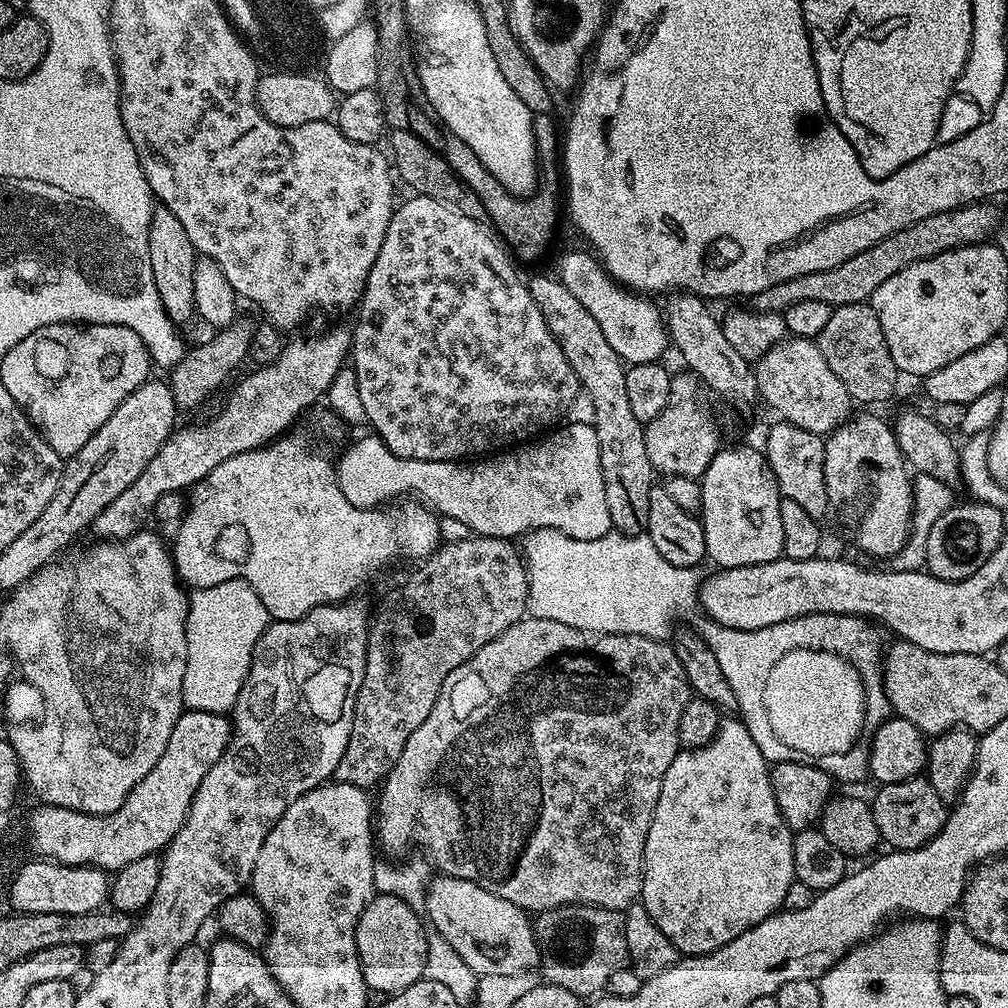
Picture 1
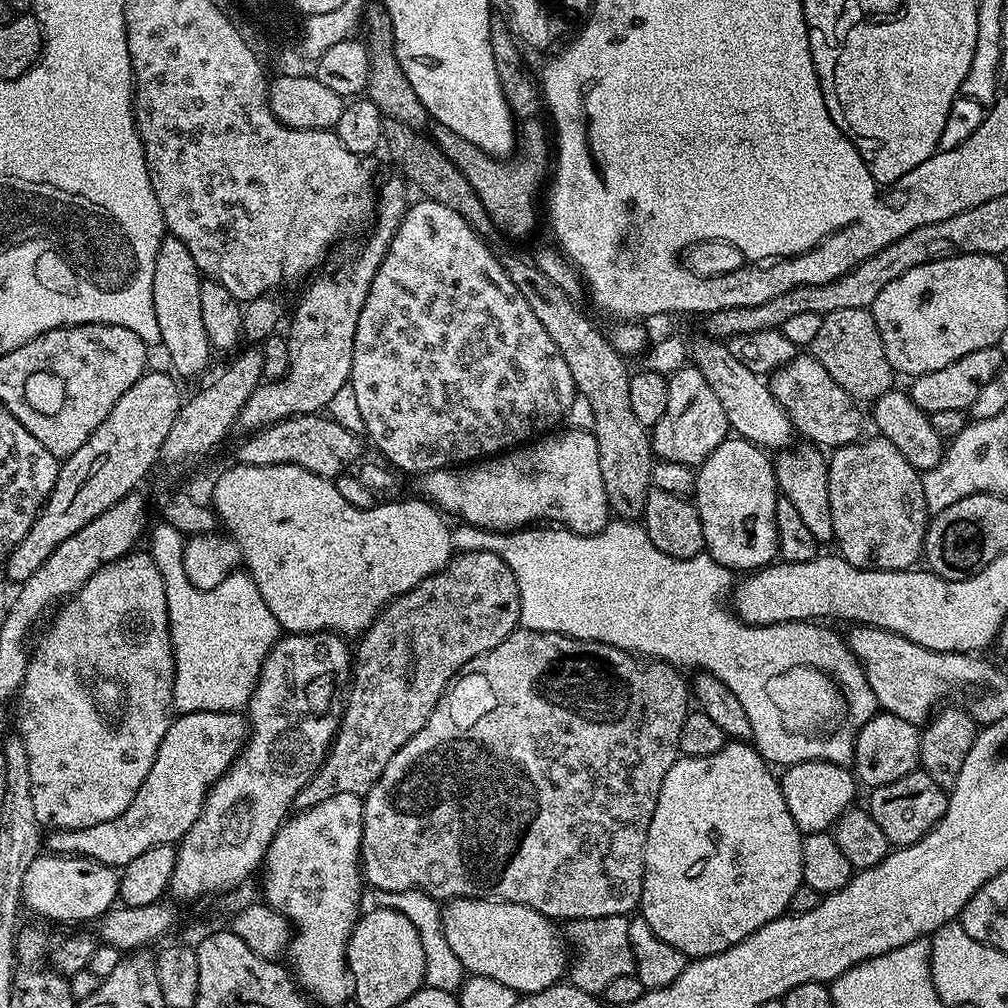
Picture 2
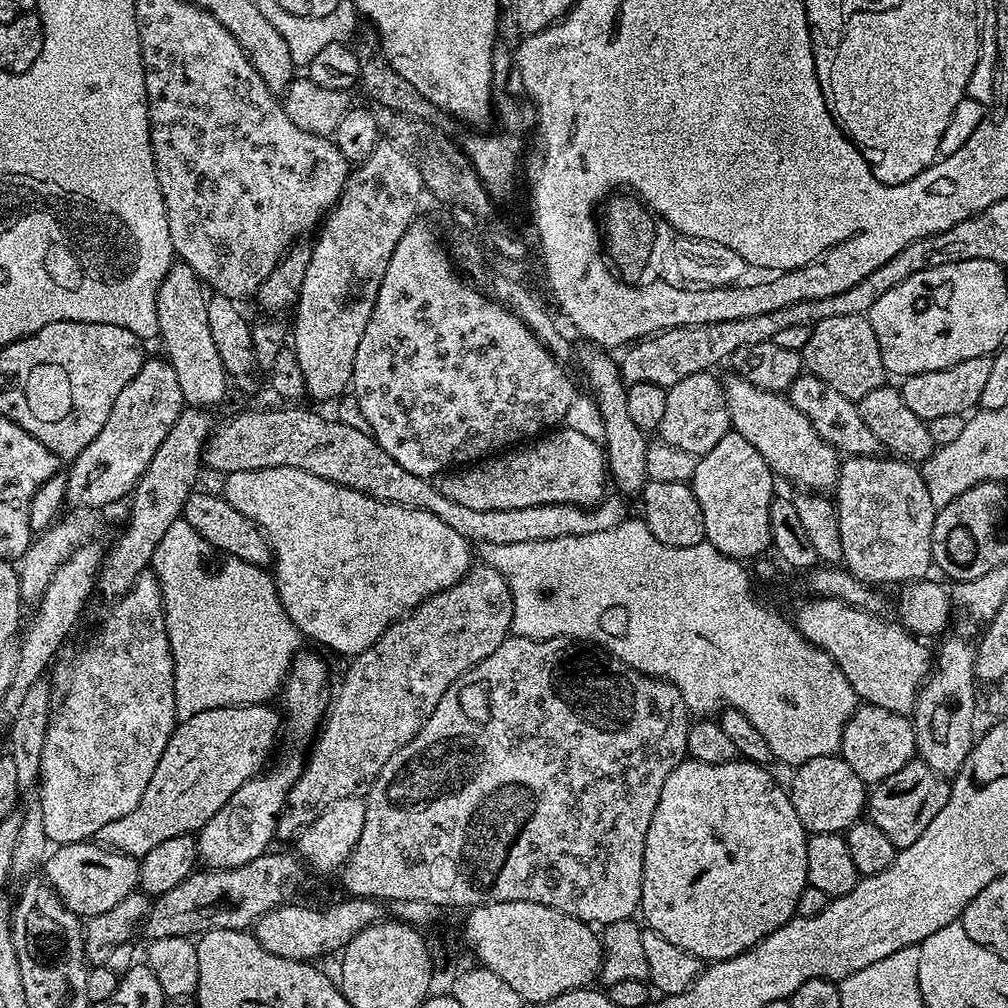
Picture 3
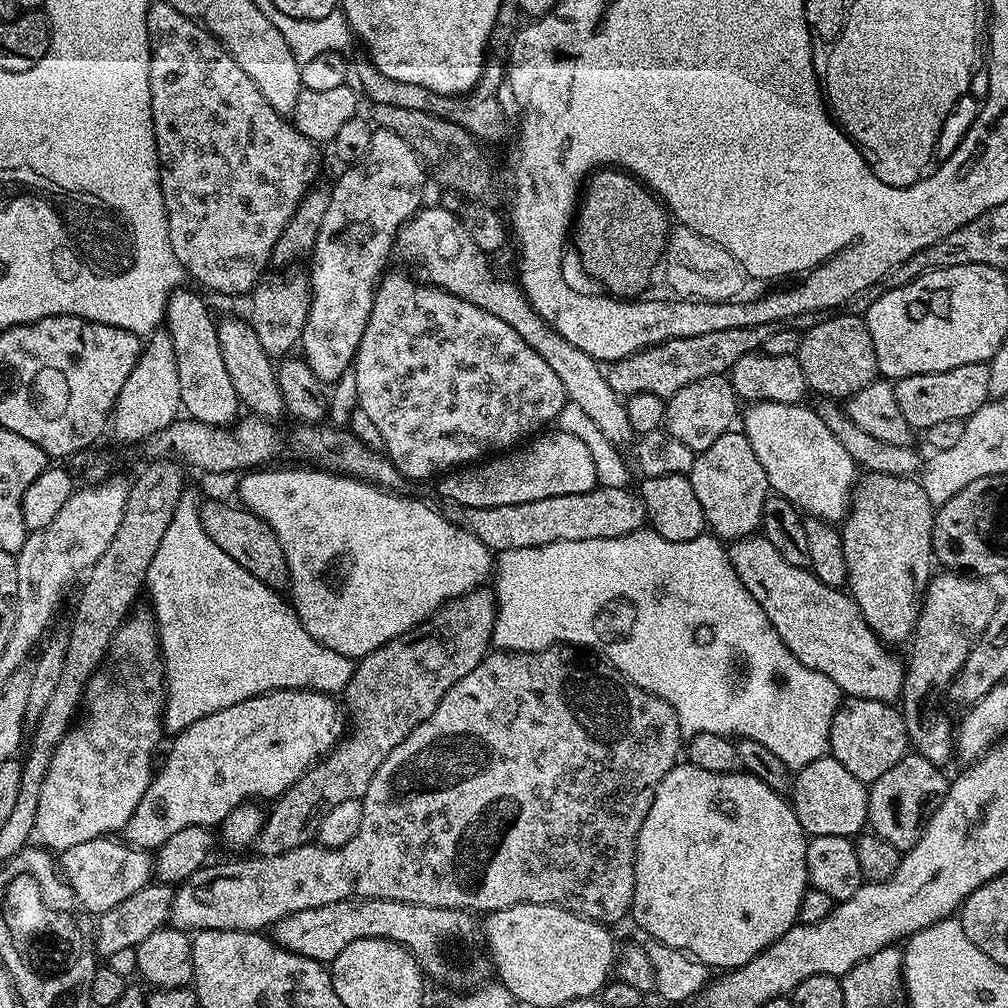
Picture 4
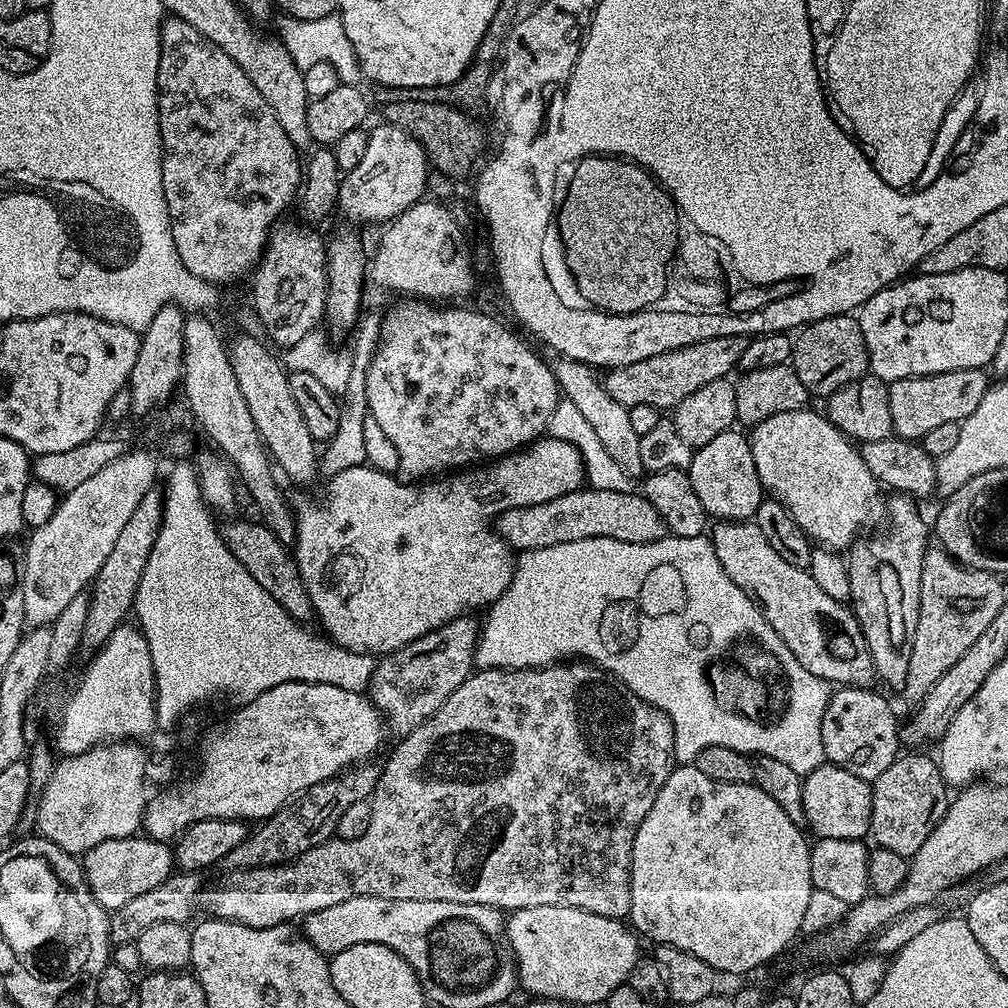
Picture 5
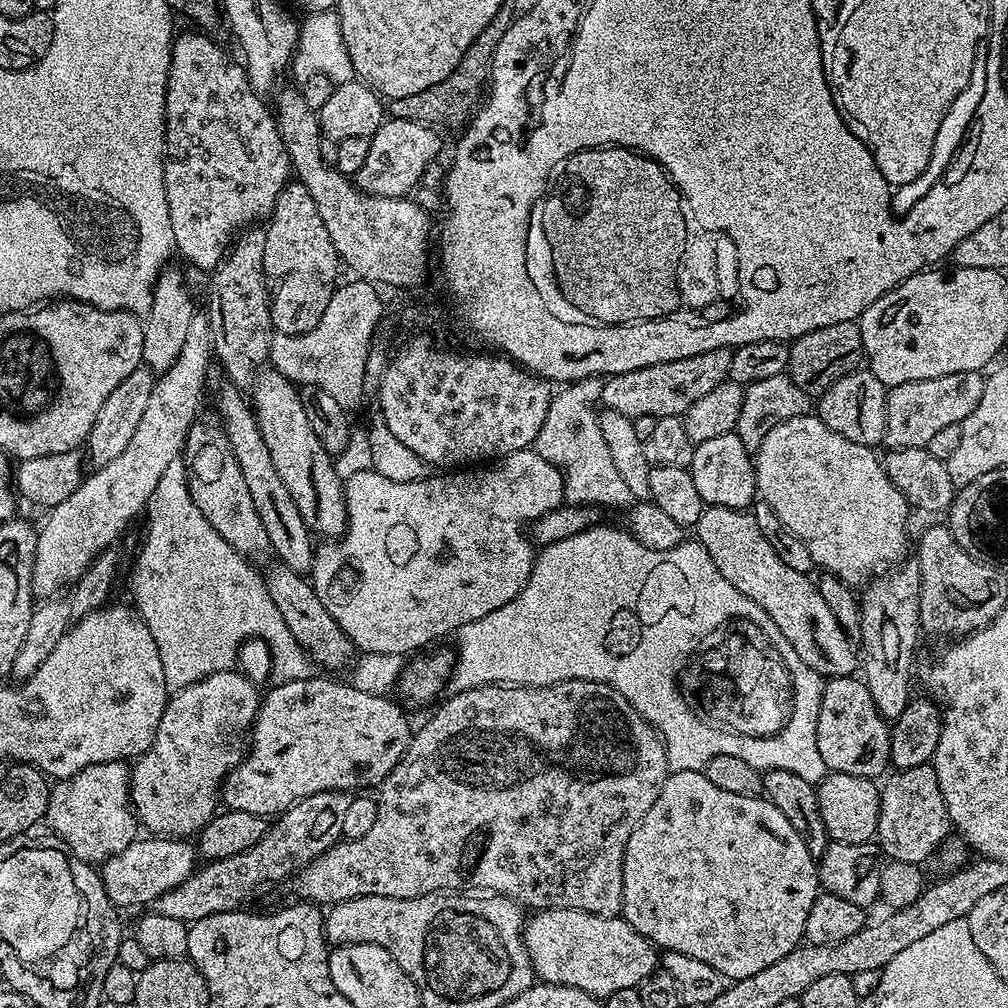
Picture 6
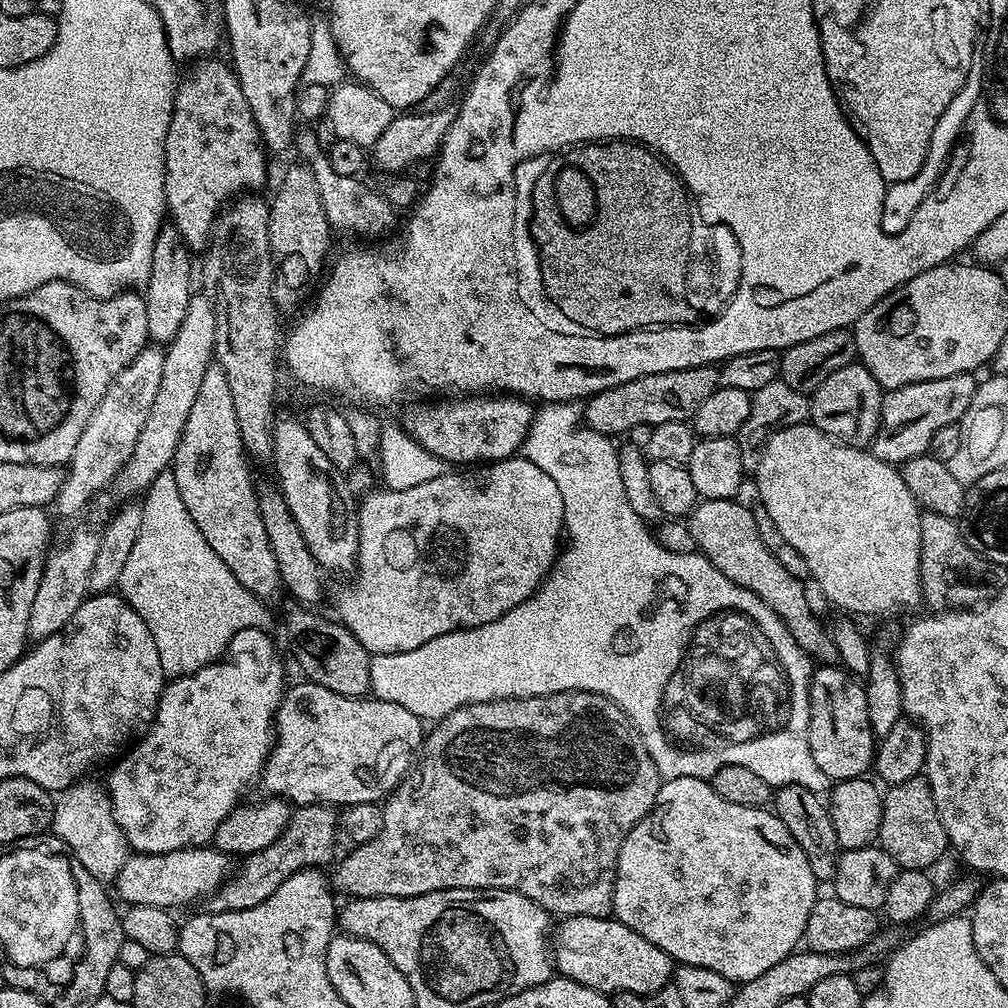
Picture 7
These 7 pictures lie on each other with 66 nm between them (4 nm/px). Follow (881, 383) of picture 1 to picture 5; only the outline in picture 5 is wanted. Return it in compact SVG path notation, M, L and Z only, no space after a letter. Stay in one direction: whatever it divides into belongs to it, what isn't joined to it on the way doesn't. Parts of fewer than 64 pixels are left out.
M855 315L831 316L816 320L812 324L806 324L795 333L794 343L792 345L792 359L790 367L798 374L802 386L813 397L821 396L827 398L832 393L844 388L848 384L853 384L856 380L861 380L869 375L868 351L866 350L866 338L862 338L862 326Z

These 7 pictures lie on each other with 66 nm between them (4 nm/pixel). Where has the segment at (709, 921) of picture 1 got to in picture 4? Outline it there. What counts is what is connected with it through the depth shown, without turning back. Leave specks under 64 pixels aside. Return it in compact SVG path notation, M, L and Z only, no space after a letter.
M687 762L677 763L675 768L671 768L666 774L666 778L662 778L662 782L658 786L658 790L654 794L654 802L650 806L650 814L646 814L646 822L642 824L642 830L638 834L638 842L636 843L636 881L634 882L634 898L632 899L631 919L636 919L636 924L657 944L665 944L666 946L674 946L683 952L689 952L695 960L701 960L707 964L709 969L731 970L733 968L741 968L746 966L746 962L750 962L759 952L766 950L778 938L782 938L782 934L786 934L786 930L790 930L797 924L800 918L800 907L802 906L802 898L804 893L808 891L810 885L808 882L808 871L806 870L806 846L809 837L802 830L802 826L798 822L798 818L794 814L791 803L781 793L770 790L770 786L766 786L766 782L762 782L758 778L754 778L749 772L743 770L739 772L731 772L730 774L710 774L710 770L702 770L698 766Z

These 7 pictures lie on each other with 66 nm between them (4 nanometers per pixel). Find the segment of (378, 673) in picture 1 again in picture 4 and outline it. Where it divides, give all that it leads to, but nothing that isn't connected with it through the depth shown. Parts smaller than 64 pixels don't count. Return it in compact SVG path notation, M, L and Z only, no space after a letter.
M491 587L475 588L473 592L449 600L412 631L386 642L369 656L360 657L346 689L346 708L350 713L350 727L346 735L323 760L317 760L297 784L287 788L271 805L272 812L270 808L264 817L262 830L256 836L254 848L259 855L273 856L286 850L294 850L303 844L313 843L318 836L322 814L331 812L334 806L342 802L363 801L370 786L370 778L374 778L378 766L386 762L390 750L394 750L398 742L402 742L419 724L426 722L430 714L434 714L438 702L442 702L446 690L450 690L454 682L466 678L466 674L470 674L474 666L484 661L493 647L492 631L496 621L496 605L496 594Z

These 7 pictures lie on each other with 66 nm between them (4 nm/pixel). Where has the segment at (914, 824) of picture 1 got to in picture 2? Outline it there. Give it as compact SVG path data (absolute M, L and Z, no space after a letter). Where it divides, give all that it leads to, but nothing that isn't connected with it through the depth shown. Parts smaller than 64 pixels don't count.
M917 770L906 774L906 778L898 778L898 782L886 782L886 786L871 789L872 796L866 801L869 814L882 826L882 834L886 834L889 845L903 846L918 842L946 814L949 793L930 774Z

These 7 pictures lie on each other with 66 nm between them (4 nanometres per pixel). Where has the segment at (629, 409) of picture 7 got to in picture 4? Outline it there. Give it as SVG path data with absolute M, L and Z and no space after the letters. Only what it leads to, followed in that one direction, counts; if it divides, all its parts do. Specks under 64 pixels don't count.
M767 324L749 328L714 330L710 334L674 338L644 348L640 352L630 354L621 360L611 361L607 365L606 375L610 382L610 390L617 392L621 398L634 394L654 394L665 398L673 396L678 394L678 390L682 390L682 386L690 386L690 382L698 382L698 378L731 373L734 362L738 362L742 354L763 349L769 331Z

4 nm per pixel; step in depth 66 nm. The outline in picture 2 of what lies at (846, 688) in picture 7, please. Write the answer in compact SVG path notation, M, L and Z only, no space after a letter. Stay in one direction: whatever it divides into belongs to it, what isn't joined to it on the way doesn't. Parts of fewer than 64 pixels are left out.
M880 710L860 727L856 735L856 749L852 752L851 763L854 775L865 789L886 786L886 782L898 782L906 774L917 771L920 762L921 729L894 714Z

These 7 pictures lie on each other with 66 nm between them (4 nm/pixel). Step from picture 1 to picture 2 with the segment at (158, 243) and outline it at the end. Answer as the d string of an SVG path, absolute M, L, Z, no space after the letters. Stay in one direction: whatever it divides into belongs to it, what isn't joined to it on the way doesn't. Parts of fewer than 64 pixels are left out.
M165 235L160 242L158 258L154 262L154 318L158 318L160 344L168 351L168 356L172 359L171 371L177 377L202 375L208 368L208 359L214 355L212 343L206 338L206 326L202 326L201 279L202 273L194 262L194 254L190 254L188 247L177 236Z

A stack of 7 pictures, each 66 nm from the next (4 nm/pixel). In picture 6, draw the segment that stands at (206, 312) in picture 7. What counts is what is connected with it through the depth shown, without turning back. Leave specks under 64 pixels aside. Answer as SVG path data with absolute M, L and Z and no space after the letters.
M204 314L193 315L190 331L186 334L186 343L182 345L182 350L174 364L153 383L150 402L146 406L146 410L142 410L142 419L139 420L138 427L134 429L134 438L130 438L126 450L122 450L122 454L118 454L118 458L114 458L114 462L99 465L92 470L96 472L89 471L85 475L84 481L74 490L74 494L70 494L70 498L66 498L66 502L51 509L47 513L48 521L42 526L39 525L36 533L36 553L32 563L33 597L52 598L63 593L60 591L64 587L65 591L69 586L75 584L80 575L92 565L92 560L100 552L115 545L117 543L115 540L127 530L128 523L139 512L141 515L147 509L150 494L154 494L154 486L158 486L158 478L162 478L166 466L170 466L170 462L174 462L183 453L184 440L188 437L190 426L198 419L199 412L196 411L200 408L200 394L204 390L204 375L208 372L208 362L209 360L211 362L213 356L208 317Z

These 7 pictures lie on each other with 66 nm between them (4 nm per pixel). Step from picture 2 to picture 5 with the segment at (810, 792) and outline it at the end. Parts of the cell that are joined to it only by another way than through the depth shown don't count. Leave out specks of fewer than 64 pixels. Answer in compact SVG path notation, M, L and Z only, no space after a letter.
M823 763L813 772L803 777L802 810L804 824L812 827L811 835L816 838L846 838L847 840L864 840L872 830L872 785L869 781L850 774L840 764Z

